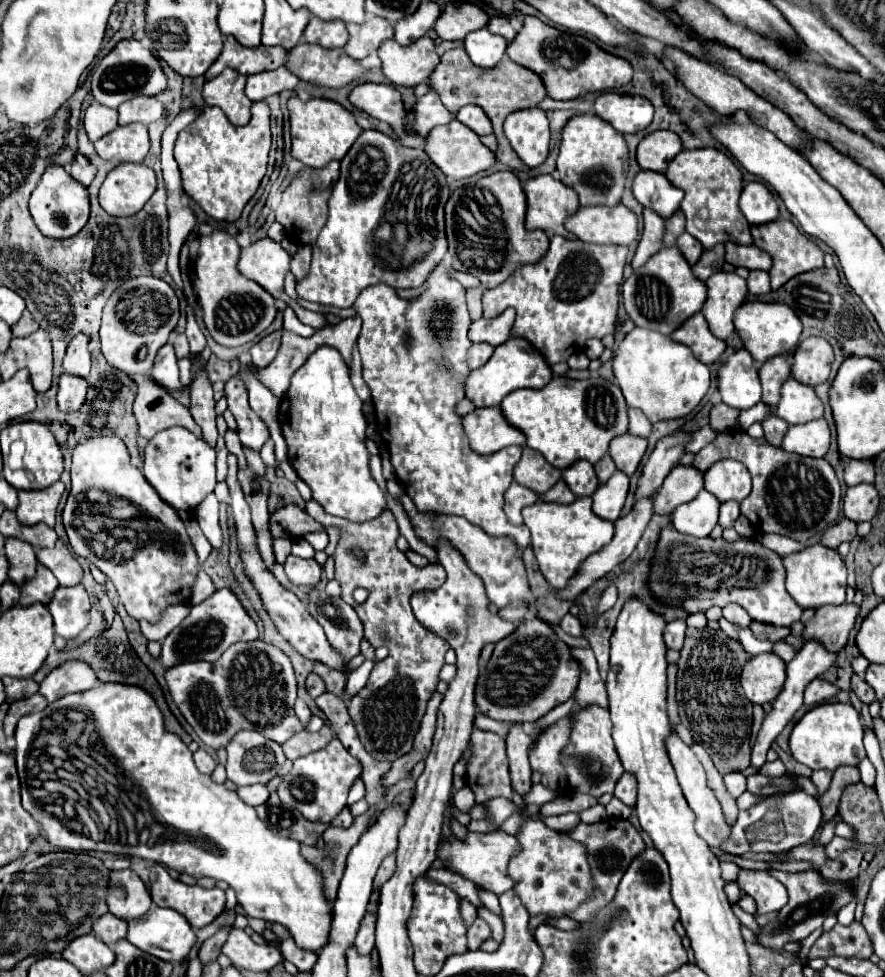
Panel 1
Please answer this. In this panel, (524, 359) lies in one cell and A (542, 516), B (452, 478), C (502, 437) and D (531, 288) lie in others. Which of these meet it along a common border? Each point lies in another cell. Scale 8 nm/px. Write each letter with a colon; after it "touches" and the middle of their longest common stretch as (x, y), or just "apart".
A: apart
B: touches (464, 383)
C: touches (486, 407)
D: touches (533, 347)

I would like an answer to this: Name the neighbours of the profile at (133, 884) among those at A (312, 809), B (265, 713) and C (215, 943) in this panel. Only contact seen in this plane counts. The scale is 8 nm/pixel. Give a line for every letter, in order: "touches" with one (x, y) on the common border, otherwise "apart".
A: apart
B: apart
C: apart

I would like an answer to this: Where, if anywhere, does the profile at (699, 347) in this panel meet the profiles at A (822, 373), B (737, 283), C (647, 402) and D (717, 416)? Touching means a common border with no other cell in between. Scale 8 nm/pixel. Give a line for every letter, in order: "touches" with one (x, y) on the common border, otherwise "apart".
A: apart
B: touches (709, 328)
C: touches (691, 351)
D: apart

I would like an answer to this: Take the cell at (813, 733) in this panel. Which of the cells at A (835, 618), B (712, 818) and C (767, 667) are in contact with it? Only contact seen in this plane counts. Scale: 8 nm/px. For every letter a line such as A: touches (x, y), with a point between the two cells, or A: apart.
A: apart
B: apart
C: apart

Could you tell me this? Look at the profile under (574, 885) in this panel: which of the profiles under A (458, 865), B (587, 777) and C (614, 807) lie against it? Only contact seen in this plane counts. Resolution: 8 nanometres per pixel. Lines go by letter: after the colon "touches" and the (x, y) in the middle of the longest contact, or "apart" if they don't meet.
A: touches (511, 860)
B: apart
C: apart

